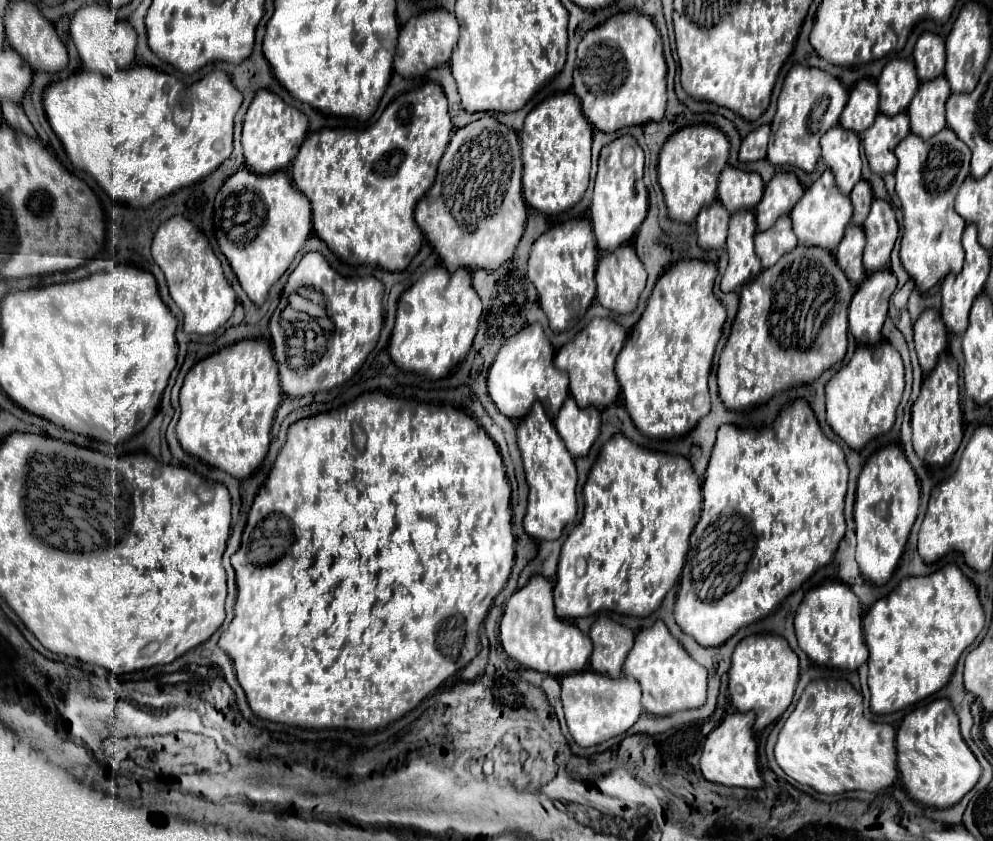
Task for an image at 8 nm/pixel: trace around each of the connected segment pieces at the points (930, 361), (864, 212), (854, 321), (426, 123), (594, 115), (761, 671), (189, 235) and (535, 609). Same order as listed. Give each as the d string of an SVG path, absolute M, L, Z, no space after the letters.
M925 309L913 329L919 365L923 373L929 373L935 367L939 353L947 347L947 329L941 321L941 313L937 309Z
M859 181L853 191L851 191L851 203L853 203L853 217L851 217L851 223L853 225L863 225L867 215L869 215L869 209L871 209L871 201L873 201L873 191L871 191L871 185L867 181Z
M881 269L877 273L869 273L853 295L849 305L849 331L861 345L881 341L881 327L895 287L895 275L889 269Z
M429 81L427 85L391 101L377 123L365 131L321 129L309 135L293 161L291 177L295 187L311 201L315 235L347 263L373 263L387 271L403 271L423 243L423 233L413 221L415 205L433 185L439 159L447 149L451 133L453 123L447 111L443 87Z
M639 11L617 13L589 29L579 43L573 71L573 93L579 97L589 123L605 133L621 127L659 121L665 113L667 65L661 35L653 19Z
M761 633L745 637L737 643L729 669L729 693L733 705L739 711L755 711L755 731L765 729L769 723L773 723L787 711L793 701L797 679L799 659L783 637Z
M175 215L159 225L151 245L153 261L163 269L169 295L183 313L183 331L209 335L217 331L231 317L235 307L235 291L225 279L219 259L209 247L207 237L187 219Z
M533 575L525 587L513 593L505 605L505 613L499 627L499 639L505 653L521 665L563 677L583 671L589 661L591 641L573 623L559 619L553 607L553 583L543 575Z

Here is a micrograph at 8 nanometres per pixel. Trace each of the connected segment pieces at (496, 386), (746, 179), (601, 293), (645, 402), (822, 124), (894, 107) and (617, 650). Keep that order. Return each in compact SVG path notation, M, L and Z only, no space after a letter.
M539 323L527 325L521 329L521 333L517 333L517 337L509 337L509 341L501 345L487 377L489 395L501 413L511 419L521 419L539 399L545 407L545 413L551 419L557 417L563 401L569 395L569 377L553 365L553 353L555 351Z
M727 165L721 171L717 199L725 205L729 213L737 213L741 209L755 209L763 197L765 183L755 171L741 171Z
M621 245L621 249L605 253L597 263L597 301L613 313L631 313L637 307L641 291L645 289L645 281L647 273L635 255L635 249L631 245Z
M679 259L677 263L673 263L657 279L641 319L635 323L625 347L617 357L615 375L621 385L625 407L635 427L647 437L685 435L697 425L701 417L709 413L707 379L709 379L715 347L721 339L723 323L727 319L725 305L713 293L715 277L717 277L717 263L713 261Z
M795 63L783 81L783 89L777 101L777 113L771 123L771 141L767 149L767 161L773 165L795 165L807 173L813 173L819 157L819 139L827 129L839 123L839 115L847 101L847 89L841 81L823 69L805 67Z
M911 59L889 61L883 67L877 87L881 93L881 103L879 103L881 113L895 115L905 111L919 87L919 77L913 61Z
M599 617L591 625L589 637L593 641L591 669L597 673L619 677L623 669L623 661L633 647L635 633L629 627L609 617Z

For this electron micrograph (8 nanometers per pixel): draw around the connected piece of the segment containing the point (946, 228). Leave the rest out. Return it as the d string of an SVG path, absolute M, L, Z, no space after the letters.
M945 127L931 139L921 139L909 133L901 145L897 145L895 153L899 159L895 171L897 195L901 199L905 223L905 235L901 239L901 263L915 279L917 287L921 291L927 291L949 271L957 273L957 269L963 265L961 235L965 221L959 213L955 213L953 199L969 175L971 151L953 133L953 129Z

